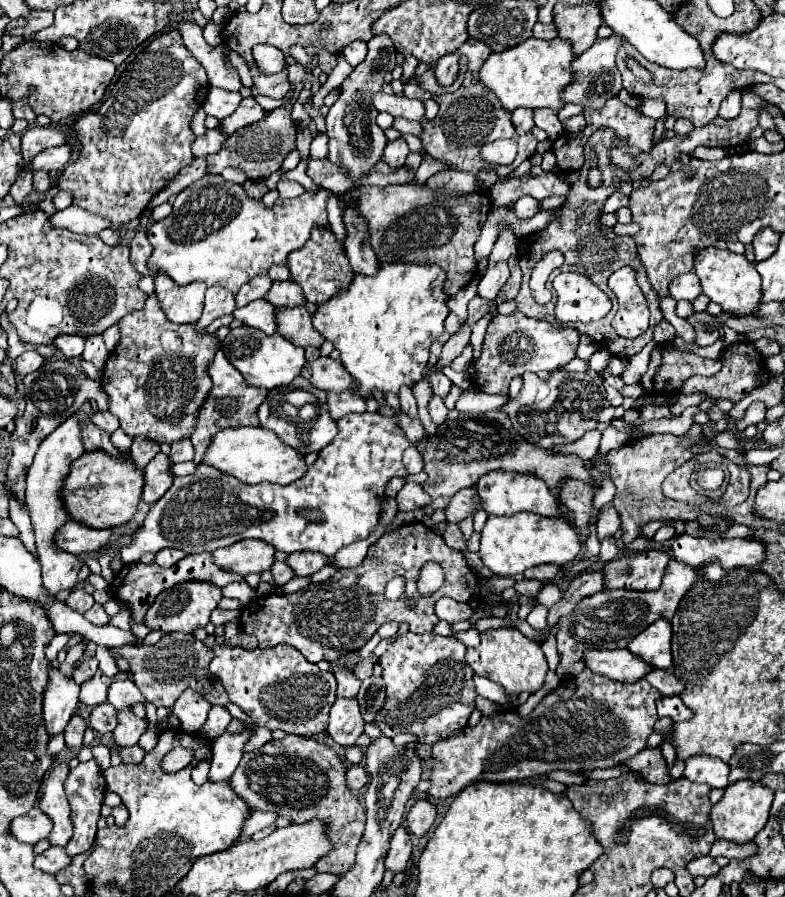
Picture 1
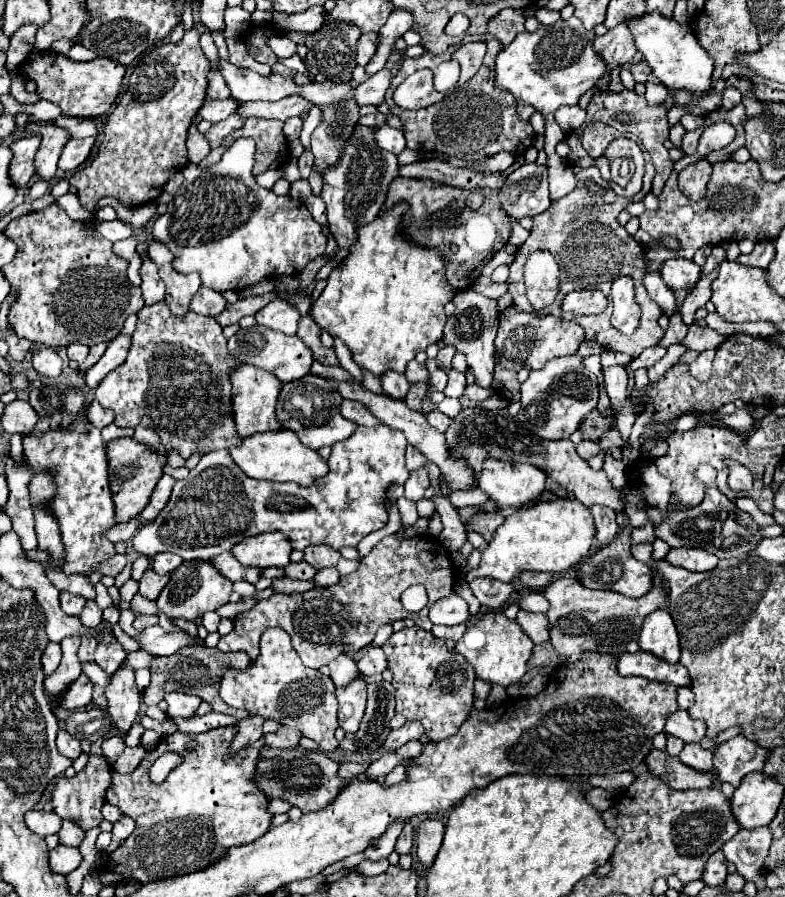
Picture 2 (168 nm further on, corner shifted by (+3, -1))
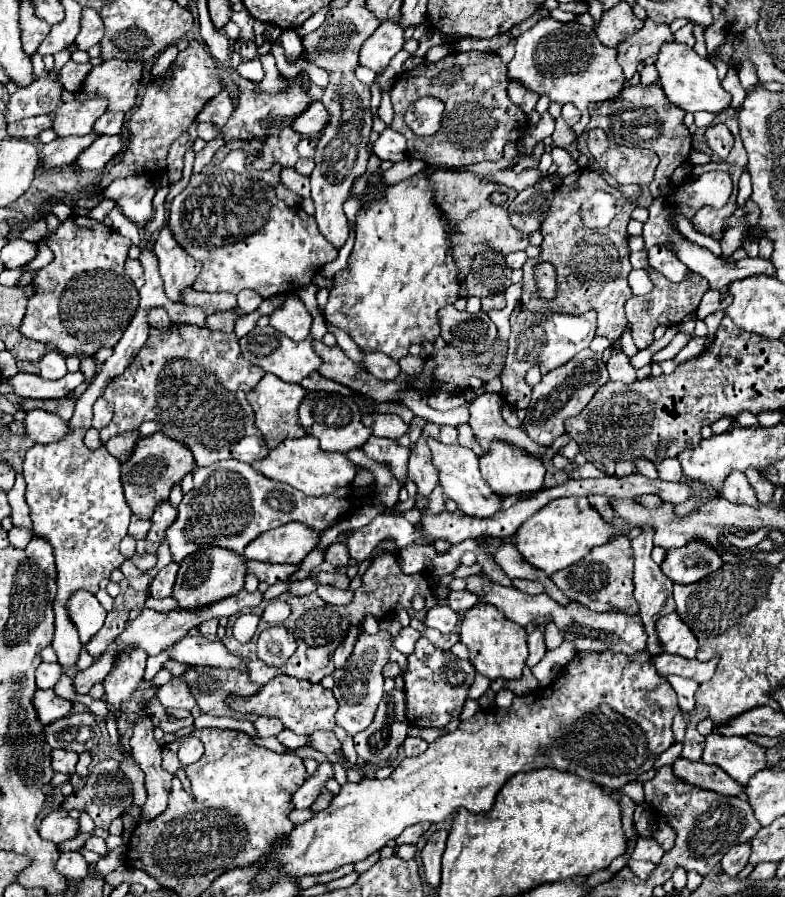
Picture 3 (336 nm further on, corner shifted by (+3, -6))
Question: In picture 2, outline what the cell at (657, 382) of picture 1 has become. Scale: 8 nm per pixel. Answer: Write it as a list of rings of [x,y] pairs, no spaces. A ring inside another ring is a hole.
[[[707,349],[707,351],[701,351],[699,357],[689,365],[691,369],[691,375],[699,381],[707,381],[711,377],[711,363],[713,363],[713,357],[715,357],[715,351],[713,349]]]

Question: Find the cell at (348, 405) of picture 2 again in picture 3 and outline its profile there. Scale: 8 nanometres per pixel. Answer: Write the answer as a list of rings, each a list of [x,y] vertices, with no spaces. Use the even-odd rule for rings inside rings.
[[[369,412],[361,414],[361,422],[373,430],[375,436],[383,438],[399,438],[407,432],[407,424],[397,414],[381,414],[381,412]]]

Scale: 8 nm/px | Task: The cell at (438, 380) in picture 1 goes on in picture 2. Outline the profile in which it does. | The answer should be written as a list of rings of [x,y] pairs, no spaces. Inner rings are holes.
[[[415,359],[407,365],[407,369],[405,369],[405,377],[407,377],[407,381],[409,381],[409,383],[429,381],[429,373],[427,373],[427,369],[425,369],[421,363],[417,363]]]

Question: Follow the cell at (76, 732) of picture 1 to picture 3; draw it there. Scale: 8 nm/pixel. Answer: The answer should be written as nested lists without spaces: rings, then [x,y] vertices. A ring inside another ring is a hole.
[[[53,750],[51,756],[53,756],[53,764],[51,766],[53,766],[55,772],[67,772],[67,774],[75,772],[75,766],[77,766],[77,760],[79,760],[79,756],[75,752]]]

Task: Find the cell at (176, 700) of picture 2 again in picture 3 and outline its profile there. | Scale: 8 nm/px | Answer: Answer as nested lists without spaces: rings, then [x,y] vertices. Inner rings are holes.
[[[173,678],[171,682],[163,684],[157,692],[157,698],[165,708],[181,708],[191,710],[195,706],[195,698],[191,696],[187,684],[181,678]]]

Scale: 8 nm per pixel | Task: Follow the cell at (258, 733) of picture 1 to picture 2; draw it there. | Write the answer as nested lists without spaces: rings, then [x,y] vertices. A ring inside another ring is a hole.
[[[281,727],[277,733],[267,733],[265,735],[265,743],[267,747],[277,747],[277,749],[289,749],[299,745],[299,739],[303,737],[303,733],[299,729],[289,729],[289,727]]]

